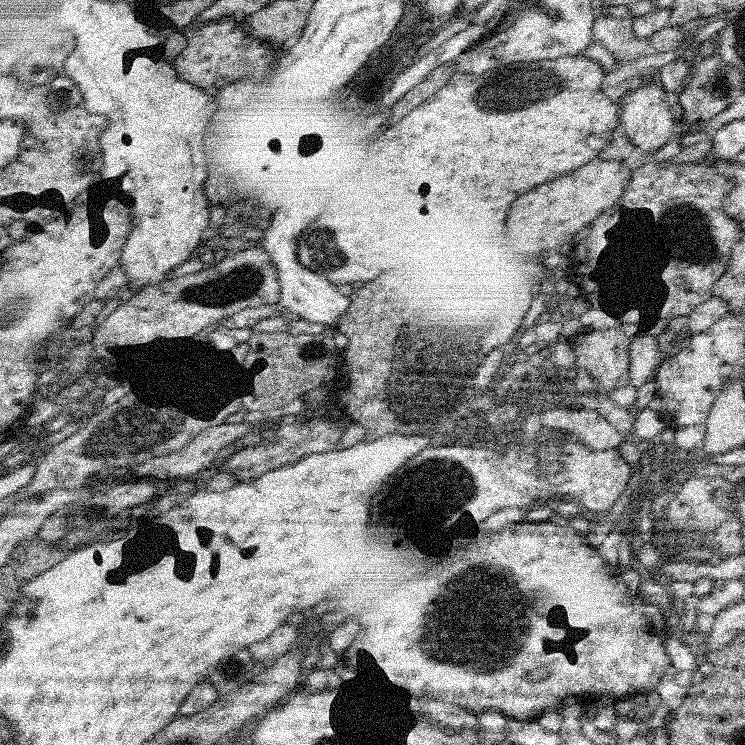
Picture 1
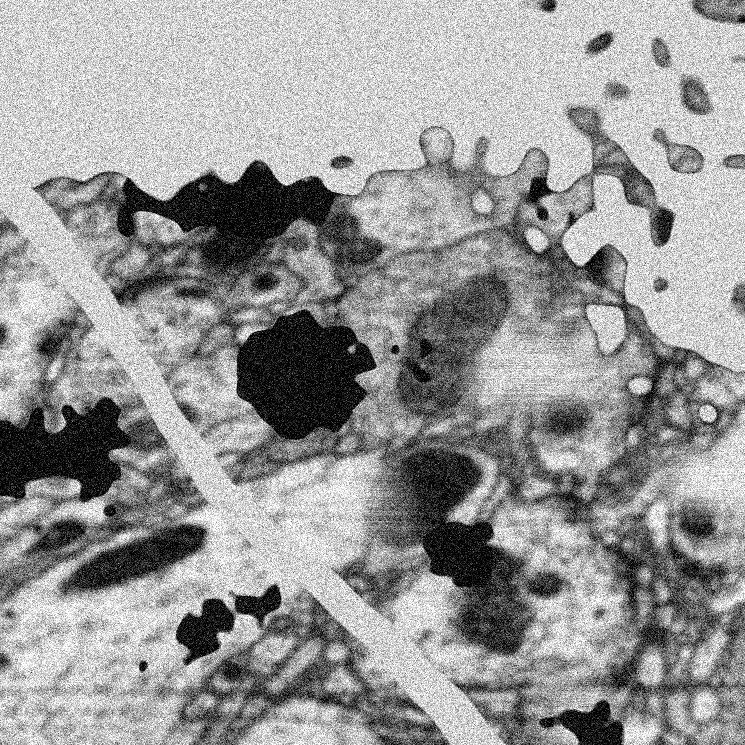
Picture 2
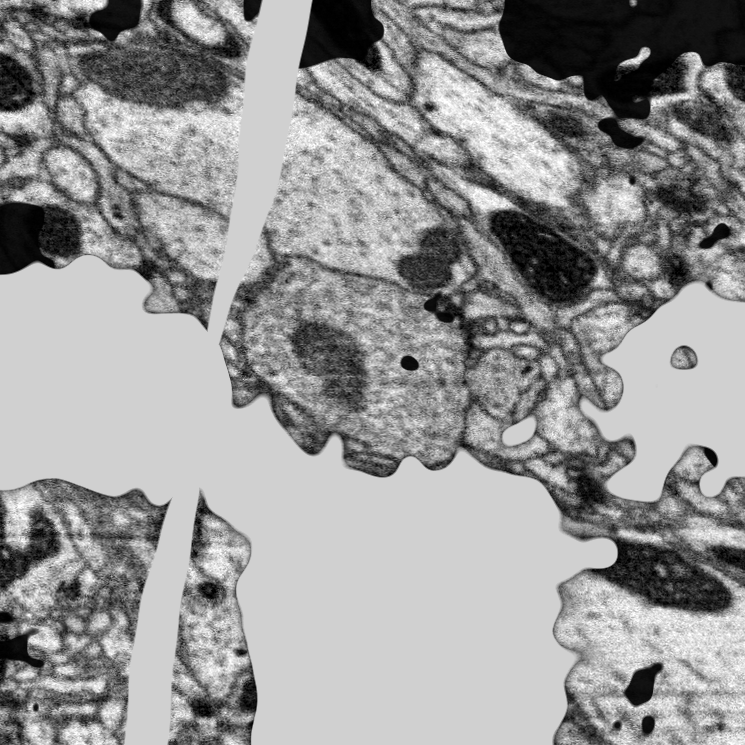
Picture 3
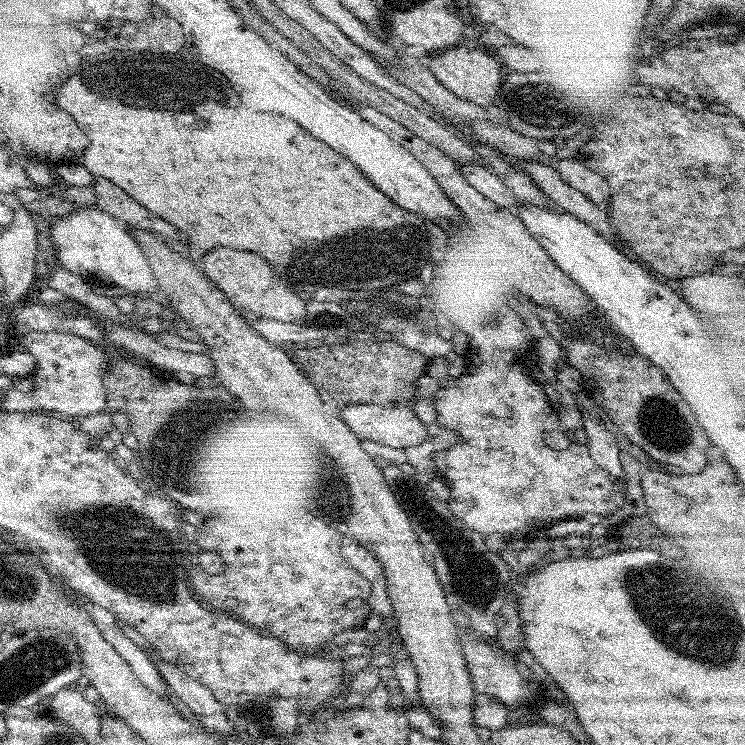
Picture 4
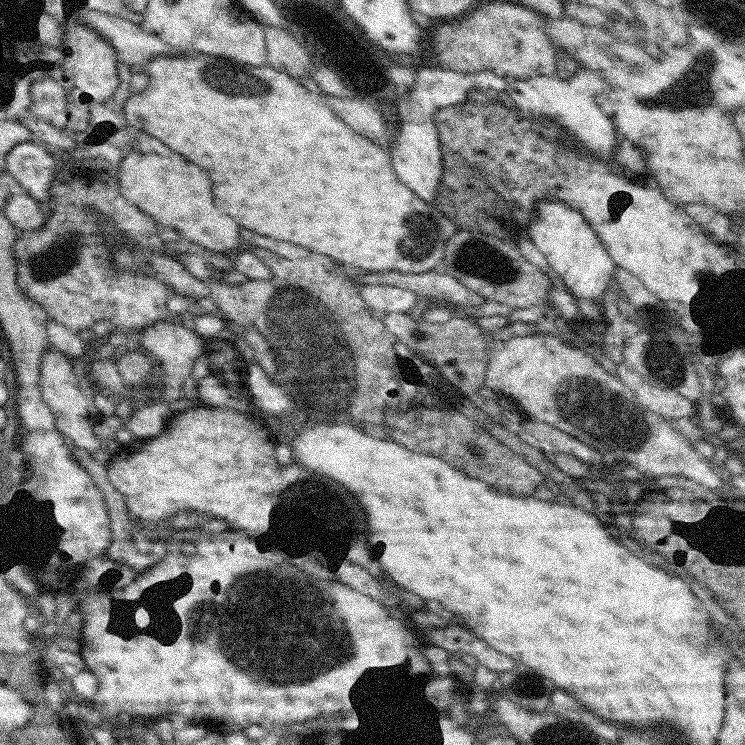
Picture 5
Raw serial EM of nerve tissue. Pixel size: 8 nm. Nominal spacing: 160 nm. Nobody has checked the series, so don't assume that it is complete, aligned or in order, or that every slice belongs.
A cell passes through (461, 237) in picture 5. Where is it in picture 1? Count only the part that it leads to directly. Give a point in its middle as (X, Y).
(164, 316)

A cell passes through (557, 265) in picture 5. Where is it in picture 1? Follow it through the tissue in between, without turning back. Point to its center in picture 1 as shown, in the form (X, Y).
(153, 150)

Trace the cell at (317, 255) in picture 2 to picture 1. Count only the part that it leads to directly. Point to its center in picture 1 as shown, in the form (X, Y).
(316, 300)

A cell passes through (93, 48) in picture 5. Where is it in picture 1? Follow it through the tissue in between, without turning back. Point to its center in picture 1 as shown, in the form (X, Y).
(645, 119)

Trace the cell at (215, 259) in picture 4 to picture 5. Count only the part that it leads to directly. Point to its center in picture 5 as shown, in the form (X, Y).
(173, 195)

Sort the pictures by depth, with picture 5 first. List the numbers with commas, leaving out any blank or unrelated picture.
5, 1, 2, 3, 4

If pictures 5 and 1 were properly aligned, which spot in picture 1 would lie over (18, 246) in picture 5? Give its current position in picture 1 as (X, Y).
(738, 235)

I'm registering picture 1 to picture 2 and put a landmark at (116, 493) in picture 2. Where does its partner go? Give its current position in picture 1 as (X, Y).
(124, 486)

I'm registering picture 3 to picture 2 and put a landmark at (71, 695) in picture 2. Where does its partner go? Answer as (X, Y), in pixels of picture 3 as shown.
(698, 693)

